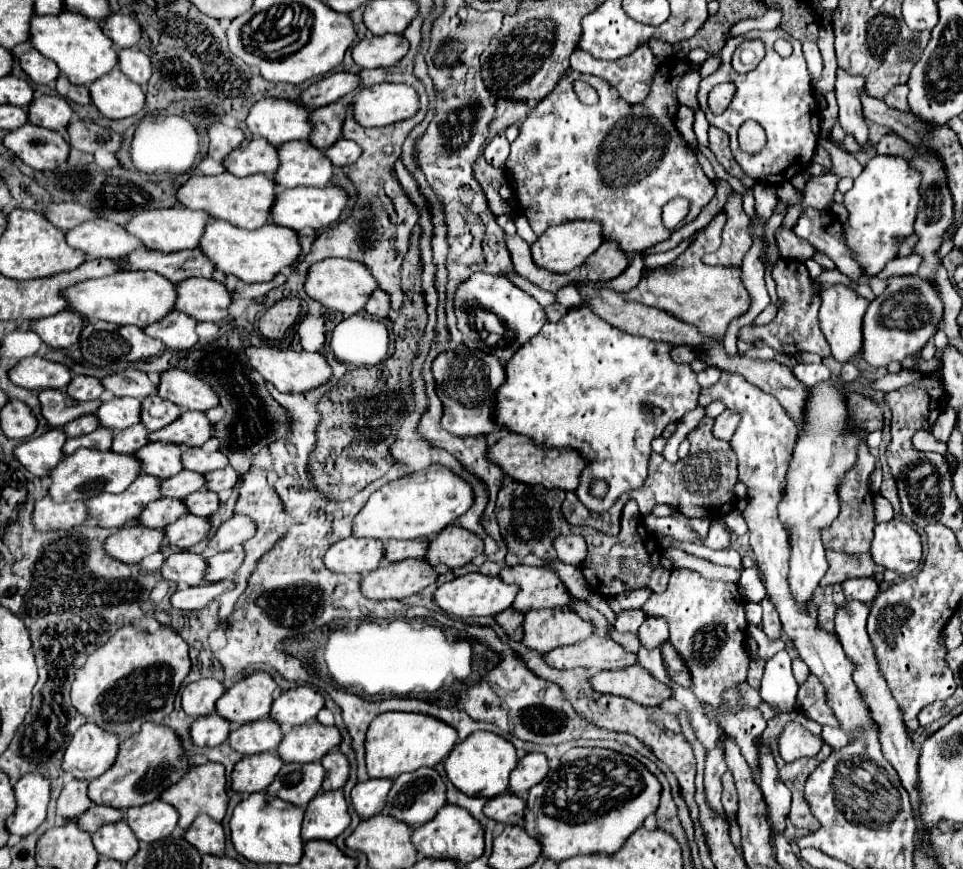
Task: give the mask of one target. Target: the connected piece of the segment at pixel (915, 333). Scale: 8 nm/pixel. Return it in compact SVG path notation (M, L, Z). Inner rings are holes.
M902 275L902 277L888 277L888 287L882 295L878 295L866 315L864 315L864 347L862 355L872 367L886 367L890 361L902 361L910 355L916 355L922 351L922 347L928 343L928 339L936 333L940 321L944 317L944 303L940 299L940 293L934 283L922 279L920 275ZM904 291L912 291L918 295L920 303L904 307L892 297Z

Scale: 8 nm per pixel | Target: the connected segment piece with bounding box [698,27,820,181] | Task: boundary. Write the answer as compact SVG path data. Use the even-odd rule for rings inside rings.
M780 27L772 29L772 31L760 31L760 29L754 29L754 31L748 31L744 35L738 35L738 37L732 37L726 41L724 49L720 51L720 67L706 79L702 79L700 83L700 91L698 91L698 101L700 101L700 109L704 111L706 119L710 121L710 125L722 129L728 133L728 137L738 137L738 129L740 125L746 121L746 119L754 119L758 121L764 131L766 131L766 145L762 151L758 153L744 153L740 147L738 147L738 141L730 143L730 151L736 159L736 163L742 167L742 171L752 177L754 181L768 181L770 175L784 175L792 165L798 163L800 155L804 155L806 147L816 147L818 143L818 135L820 135L820 111L818 111L818 101L816 101L816 95L814 95L814 89L812 89L812 81L810 81L810 73L808 73L808 67L806 67L806 59L802 55L802 43L794 37L790 37L788 33L784 33ZM744 37L760 37L764 43L766 43L766 57L760 61L760 65L746 73L746 75L740 75L736 73L732 79L732 65L730 65L730 59L732 59L732 53L734 49L738 47L738 43L744 39ZM778 39L788 39L792 43L792 55L790 57L780 57L774 49L774 43ZM724 81L732 81L736 85L736 93L732 97L732 103L728 105L728 109L722 113L722 115L714 115L706 103L708 99L708 93L712 91L714 85L718 83L724 83Z

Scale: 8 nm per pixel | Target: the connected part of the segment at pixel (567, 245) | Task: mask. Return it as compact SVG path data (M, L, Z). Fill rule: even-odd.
M576 219L576 221L566 221L560 225L554 225L550 229L546 229L546 233L542 233L538 237L538 241L530 247L532 251L532 259L538 267L544 267L548 271L554 273L568 273L574 267L580 267L586 257L590 257L602 243L602 225L596 219Z

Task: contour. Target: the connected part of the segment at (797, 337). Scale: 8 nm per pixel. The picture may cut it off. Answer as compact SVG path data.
M780 259L773 269L771 276L776 281L776 291L778 291L778 299L782 301L782 307L778 309L776 317L766 325L754 325L754 323L744 325L738 331L738 339L750 341L750 343L762 341L768 347L776 349L778 353L786 353L786 355L808 351L808 353L818 353L820 357L828 357L830 349L818 327L820 297L812 293L812 279L810 279L808 269L804 267L804 263L794 261L794 259Z

